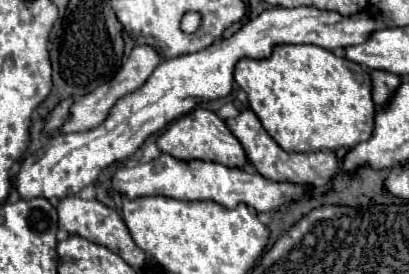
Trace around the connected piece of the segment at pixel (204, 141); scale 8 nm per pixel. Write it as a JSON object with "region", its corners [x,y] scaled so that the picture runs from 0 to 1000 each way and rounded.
{"region":[[[484,394],[445,431],[425,438],[406,482],[386,504],[386,533],[396,555],[440,577],[440,584],[494,584],[494,591],[533,591],[557,613],[597,613],[606,599],[606,569],[582,518],[582,504],[562,482],[553,445],[528,423],[518,401]]]}

